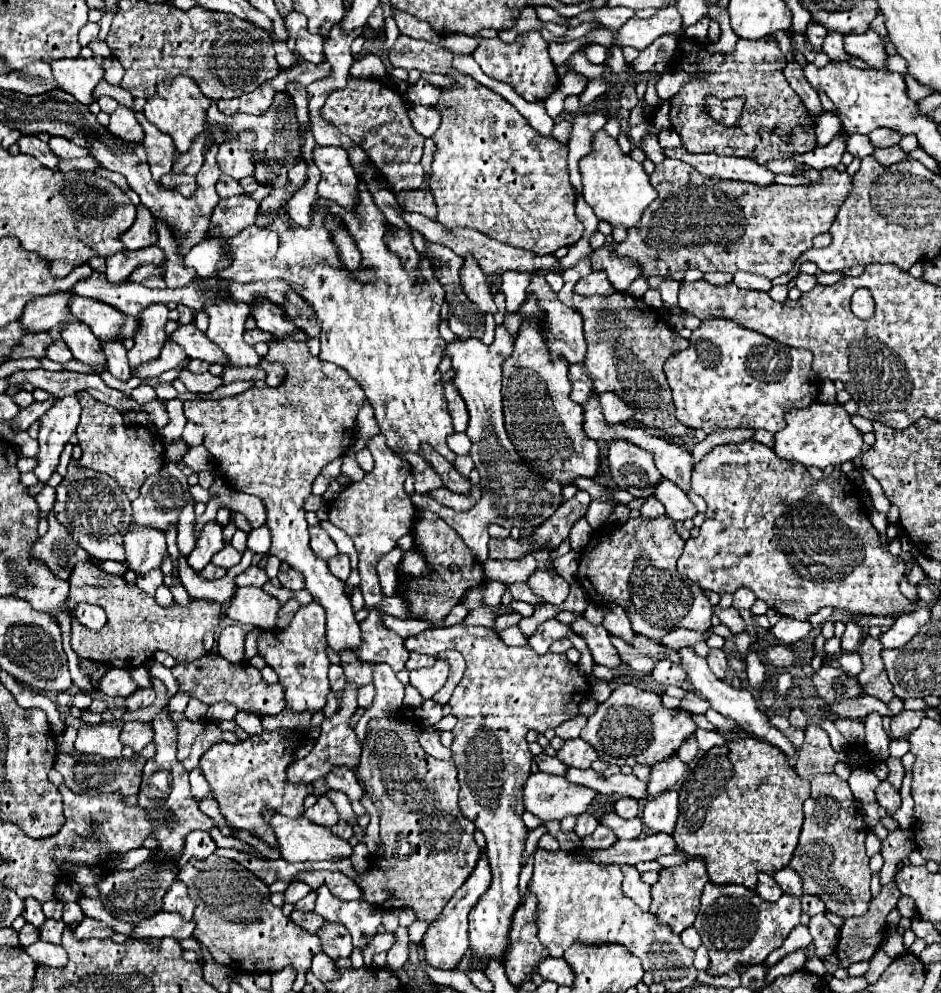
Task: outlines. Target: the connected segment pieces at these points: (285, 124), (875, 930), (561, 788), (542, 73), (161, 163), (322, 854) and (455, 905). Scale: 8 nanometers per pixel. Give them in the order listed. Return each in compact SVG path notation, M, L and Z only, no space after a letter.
M215 102L207 112L207 122L225 126L225 142L237 138L241 130L253 130L257 134L257 172L255 178L259 184L267 186L283 186L285 184L285 172L289 172L289 166L293 166L293 158L299 152L299 142L297 142L297 116L293 110L293 104L273 104L265 114L261 116L251 116L251 114L235 114L235 116L225 116L217 110Z
M889 882L885 886L881 886L881 892L869 902L869 910L863 914L863 916L853 916L853 918L845 918L843 924L841 924L841 936L839 936L839 944L835 948L835 956L839 958L841 966L843 968L849 968L851 964L855 962L863 962L863 960L869 960L881 946L883 942L883 928L887 926L885 918L887 914L897 908L897 902L901 898L901 892L897 888L897 882Z
M545 772L531 774L523 786L525 810L543 822L563 820L567 814L583 814L595 796L595 790Z
M539 32L525 34L523 40L513 40L513 42L503 42L501 38L493 38L493 40L481 40L479 48L473 52L473 58L479 62L481 70L487 76L511 84L515 92L527 102L541 102L547 100L559 86L557 68L547 54L547 46L549 44L543 40Z
M133 106L133 112L137 116L137 120L143 124L145 130L145 140L143 140L143 148L147 152L147 164L151 166L151 174L155 180L159 180L163 174L171 172L173 166L173 158L175 158L175 146L173 140L169 138L169 134L159 132L153 124L147 122L145 114L141 110L137 110Z
M275 814L271 826L279 840L279 850L287 862L315 862L315 860L343 860L353 854L347 840L337 838L329 828L317 826L307 818L291 820Z
M481 854L473 874L469 876L469 880L461 886L461 890L457 890L451 898L451 902L445 906L445 910L435 918L435 922L429 924L423 940L421 940L421 946L423 946L423 952L425 952L425 962L433 968L439 968L439 970L455 970L457 964L461 962L461 958L467 954L469 950L469 938L467 938L467 914L469 910L477 904L477 898L481 898L481 894L485 894L485 890L489 888L489 882L491 882L491 870L489 870L489 864L487 864L487 858L485 854Z

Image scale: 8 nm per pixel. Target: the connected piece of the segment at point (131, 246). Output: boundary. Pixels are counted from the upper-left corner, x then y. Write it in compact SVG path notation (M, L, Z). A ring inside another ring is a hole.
M141 204L137 206L137 218L135 218L133 226L121 236L121 242L125 244L127 250L139 250L139 248L157 244L155 220L149 214L149 210L145 210L145 206L141 206Z

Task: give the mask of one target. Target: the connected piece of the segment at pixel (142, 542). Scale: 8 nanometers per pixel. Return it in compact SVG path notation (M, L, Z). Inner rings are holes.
M131 524L125 534L125 552L127 564L137 574L147 574L153 568L161 566L165 546L165 534L151 526Z

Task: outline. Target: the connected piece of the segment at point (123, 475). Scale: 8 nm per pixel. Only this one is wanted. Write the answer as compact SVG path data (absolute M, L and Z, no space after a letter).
M85 392L77 394L77 398L81 404L81 422L77 426L77 438L83 450L83 456L79 458L77 466L109 474L123 488L127 498L135 500L143 482L151 474L159 472L165 464L163 440L155 430L149 430L145 426L125 426L123 414L119 410L111 410L109 406L97 402Z

